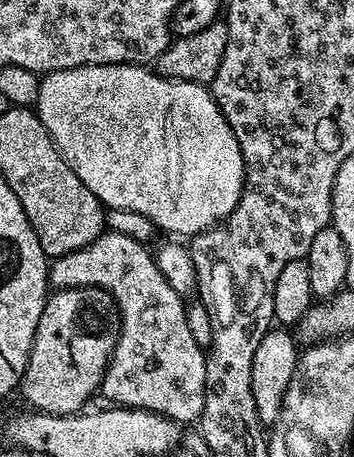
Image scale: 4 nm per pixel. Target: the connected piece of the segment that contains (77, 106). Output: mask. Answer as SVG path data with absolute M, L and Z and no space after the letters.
M107 63L106 65L82 65L74 69L62 69L61 71L47 72L41 78L38 97L34 104L34 110L39 115L42 125L48 130L52 144L60 150L60 155L78 173L78 181L98 197L98 201L104 204L105 208L114 211L133 211L142 213L152 222L153 228L169 231L169 236L191 237L209 231L217 223L226 218L236 208L240 200L240 194L244 191L244 158L242 149L238 145L238 137L230 129L222 109L214 101L211 90L203 83L187 83L177 79L166 79L163 75L156 74L155 70L144 65L135 63Z

